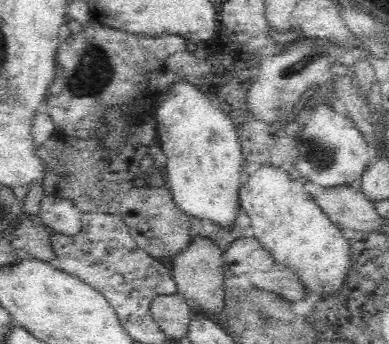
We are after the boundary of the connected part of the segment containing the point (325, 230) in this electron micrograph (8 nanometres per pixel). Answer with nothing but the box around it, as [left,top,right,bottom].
[239,163,352,293]

